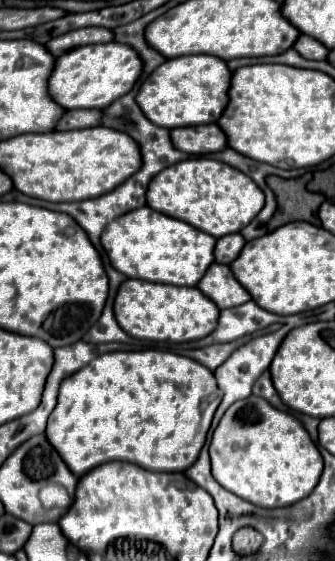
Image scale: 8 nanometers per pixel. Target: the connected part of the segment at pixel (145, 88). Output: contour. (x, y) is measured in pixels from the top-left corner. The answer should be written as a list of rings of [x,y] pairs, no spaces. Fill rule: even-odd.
[[[207,54],[179,56],[165,60],[143,80],[135,96],[135,102],[153,124],[169,130],[179,126],[207,124],[215,122],[221,116],[227,104],[229,82],[231,82],[231,72],[223,60]]]

